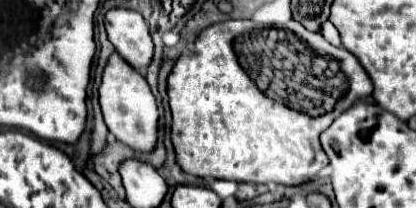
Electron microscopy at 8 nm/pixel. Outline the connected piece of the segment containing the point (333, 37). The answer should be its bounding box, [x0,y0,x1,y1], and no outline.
[321,21,342,47]

